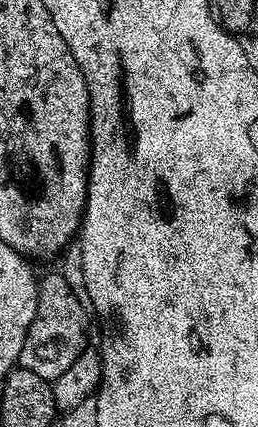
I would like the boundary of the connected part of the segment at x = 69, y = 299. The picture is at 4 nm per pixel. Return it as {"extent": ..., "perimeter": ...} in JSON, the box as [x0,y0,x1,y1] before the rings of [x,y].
{"extent":[18,275,87,382],"perimeter":[[[47,275],[37,287],[38,309],[27,330],[25,343],[19,354],[18,366],[29,369],[47,382],[54,382],[77,359],[87,343],[87,309],[82,298],[61,275]]]}

